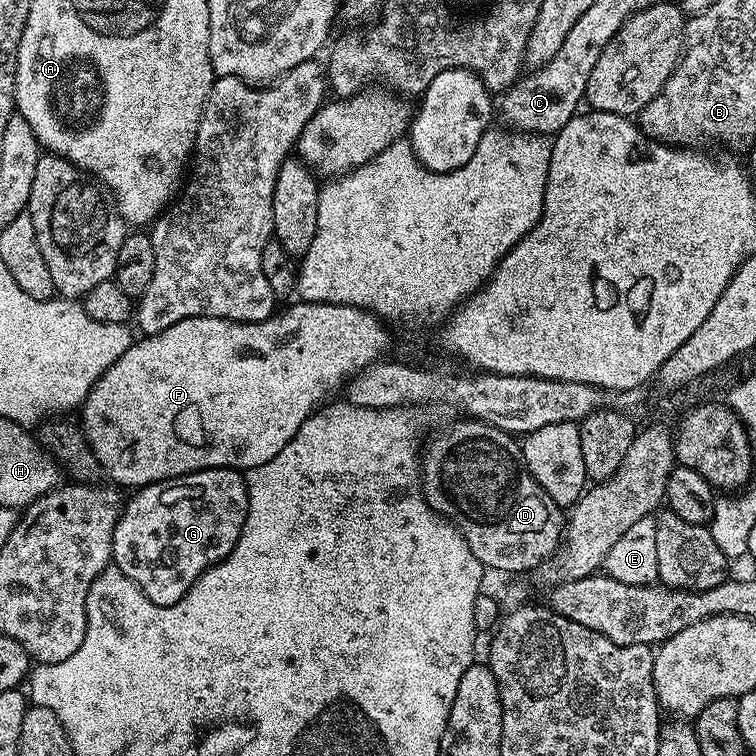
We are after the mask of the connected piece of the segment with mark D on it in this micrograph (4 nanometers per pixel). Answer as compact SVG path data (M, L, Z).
M471 418L459 419L454 421L449 428L442 429L437 434L436 440L429 442L428 449L425 452L423 449L419 478L426 502L437 514L443 516L445 520L451 520L456 525L456 528L462 534L462 538L466 538L466 546L470 546L470 550L474 550L474 558L478 558L478 562L484 565L485 569L492 570L492 568L497 568L500 572L531 573L539 568L541 564L551 560L553 552L559 548L566 523L565 509L561 505L556 504L554 498L550 498L550 494L546 494L546 490L542 490L540 483L532 477L524 461L524 450L521 441L513 433L498 430L494 426L484 424L481 420Z

